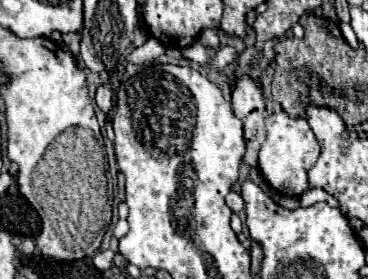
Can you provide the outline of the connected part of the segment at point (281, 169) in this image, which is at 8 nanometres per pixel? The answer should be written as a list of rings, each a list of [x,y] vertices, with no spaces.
[[[284,110],[266,118],[266,142],[260,148],[258,168],[272,188],[286,196],[302,196],[308,190],[308,170],[320,156],[320,144],[304,118],[290,118]]]

